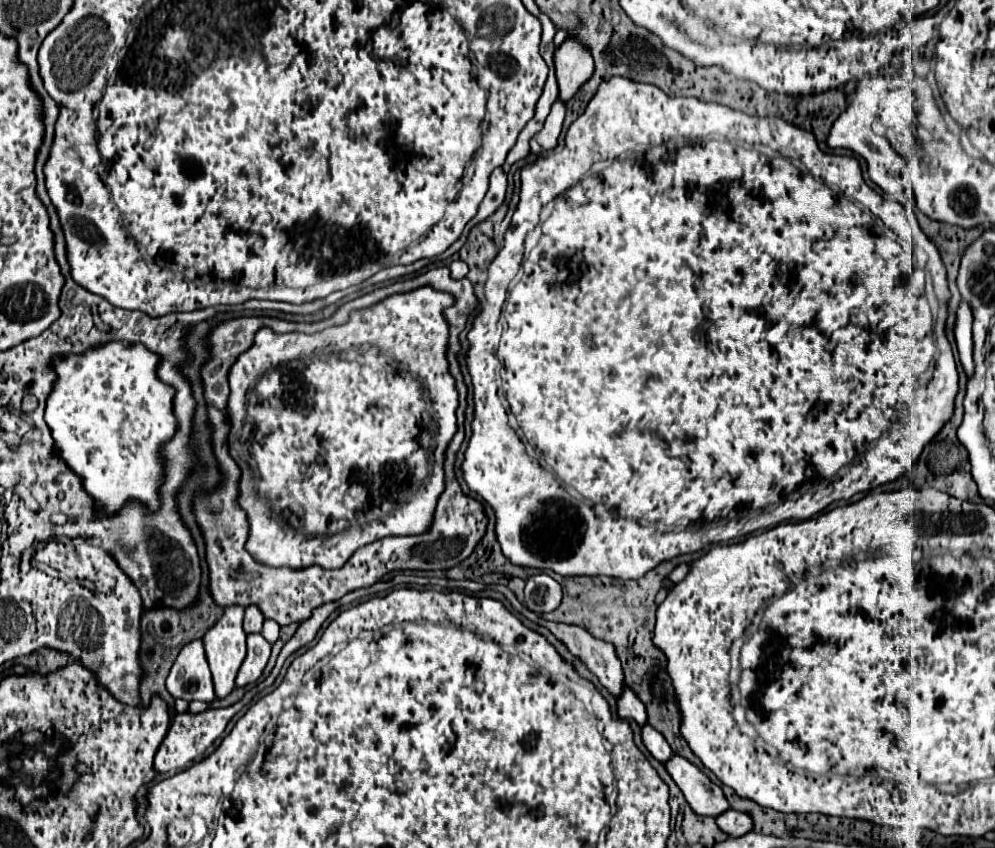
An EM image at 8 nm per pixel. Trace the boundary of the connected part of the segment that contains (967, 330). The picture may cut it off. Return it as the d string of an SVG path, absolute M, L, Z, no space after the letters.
M960 303L958 307L958 317L956 317L956 347L958 347L958 357L960 363L966 371L966 375L970 377L974 371L974 363L972 363L972 313L968 303Z

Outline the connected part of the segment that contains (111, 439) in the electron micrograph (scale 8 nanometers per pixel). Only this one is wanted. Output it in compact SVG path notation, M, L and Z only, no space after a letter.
M110 341L78 355L64 353L52 361L56 381L46 399L44 421L54 439L54 455L82 479L84 491L94 499L98 517L116 515L128 501L142 503L146 513L160 509L160 487L164 483L162 451L178 431L178 421L172 411L176 389L158 379L156 369L160 361L162 357L148 351L142 343L128 345L124 341Z

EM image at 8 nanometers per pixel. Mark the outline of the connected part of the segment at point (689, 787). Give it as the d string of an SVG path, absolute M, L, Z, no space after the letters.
M674 755L666 763L668 773L684 793L686 801L698 815L710 815L718 817L720 813L730 809L728 799L724 797L722 789L714 785L696 765L692 765L688 759Z

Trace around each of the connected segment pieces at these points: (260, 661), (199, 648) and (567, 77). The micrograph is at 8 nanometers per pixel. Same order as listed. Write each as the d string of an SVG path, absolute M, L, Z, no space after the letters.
M260 633L248 635L248 655L238 671L236 687L254 683L262 675L262 671L268 663L268 657L270 657L270 643Z
M200 639L182 647L166 679L166 689L174 699L198 699L206 703L212 703L216 699L204 645Z
M574 37L566 39L554 53L556 63L556 79L560 87L560 99L568 101L574 93L590 79L594 71L594 61L588 49L578 43Z

